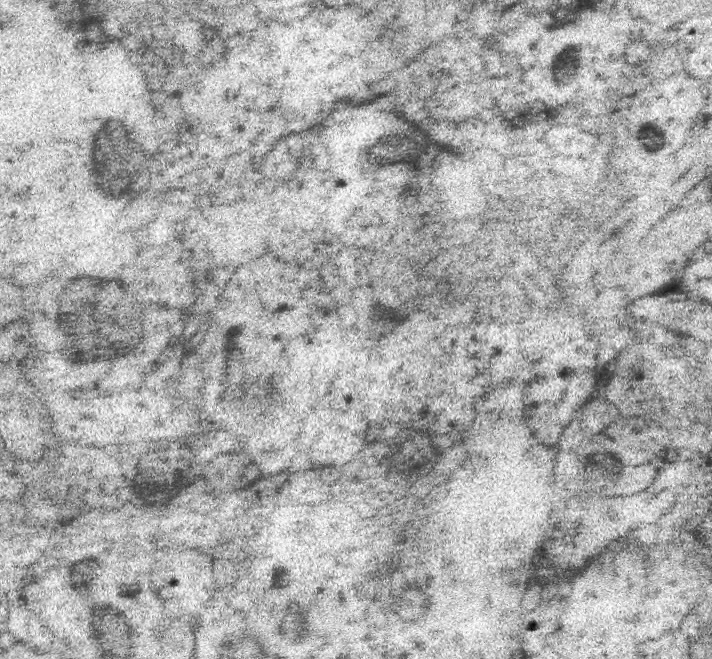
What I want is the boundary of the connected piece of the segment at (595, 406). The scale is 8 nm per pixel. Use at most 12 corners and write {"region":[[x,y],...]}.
{"region":[[588,400],[582,430],[600,434],[616,422],[617,408],[606,400]]}

